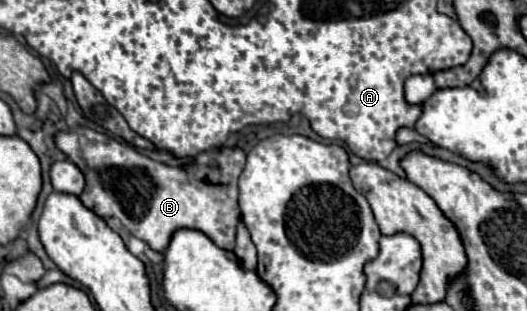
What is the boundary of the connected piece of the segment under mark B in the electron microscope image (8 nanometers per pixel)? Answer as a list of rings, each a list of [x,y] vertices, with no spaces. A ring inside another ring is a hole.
[[[91,128],[57,134],[57,146],[85,174],[87,184],[79,196],[81,202],[101,218],[119,218],[133,236],[147,242],[153,250],[167,250],[169,240],[181,228],[203,232],[223,250],[235,248],[235,228],[239,222],[238,179],[246,163],[243,150],[209,150],[195,156],[189,166],[173,168]]]

